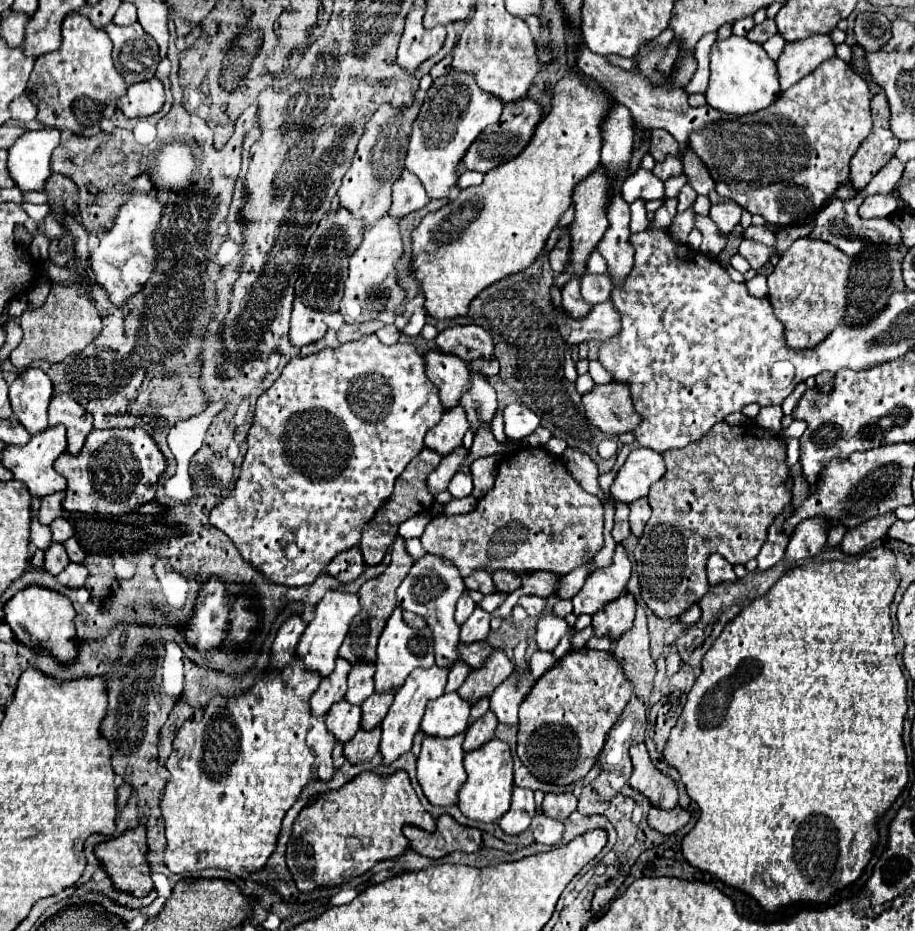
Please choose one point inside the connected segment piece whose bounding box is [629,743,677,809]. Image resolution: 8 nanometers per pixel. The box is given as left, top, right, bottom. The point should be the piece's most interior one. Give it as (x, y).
(659, 788)

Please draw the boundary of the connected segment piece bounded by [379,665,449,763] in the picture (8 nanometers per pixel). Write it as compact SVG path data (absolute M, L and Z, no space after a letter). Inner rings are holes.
M433 665L429 669L415 669L415 673L411 673L407 677L407 681L397 689L397 695L395 695L395 701L393 705L389 707L389 713L385 715L383 723L381 723L381 729L383 729L383 735L381 735L381 745L379 745L379 753L383 755L383 761L385 763L393 763L399 755L403 755L405 751L411 749L411 741L413 741L413 735L419 731L419 725L421 725L421 719L423 719L423 713L425 713L425 705L429 699L435 699L435 697L441 697L445 693L445 685L447 685L447 675L449 675L449 669L447 667L439 667L439 665Z

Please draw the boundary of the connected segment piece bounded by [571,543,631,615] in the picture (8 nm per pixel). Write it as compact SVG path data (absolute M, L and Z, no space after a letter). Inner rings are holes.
M617 543L611 565L589 573L589 577L585 579L585 585L571 599L573 607L575 607L573 613L575 615L581 615L581 613L593 615L595 611L603 609L605 603L609 603L615 597L625 593L629 575L631 575L631 561L629 561L627 549L623 547L623 543Z

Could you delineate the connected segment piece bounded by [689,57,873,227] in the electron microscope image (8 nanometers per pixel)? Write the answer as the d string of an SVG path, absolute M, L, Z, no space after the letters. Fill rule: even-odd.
M839 57L829 59L825 63L821 63L811 75L807 75L803 81L799 81L799 85L793 85L791 89L783 91L781 97L767 109L757 111L757 113L749 113L743 117L733 117L731 121L723 123L723 125L715 125L711 129L705 129L703 133L691 133L691 149L703 159L703 163L707 165L707 169L711 171L715 183L717 183L717 193L721 197L727 197L735 203L739 203L743 209L749 209L749 213L759 213L761 217L765 217L765 221L769 225L777 225L777 227L785 227L785 225L803 225L809 223L807 219L815 217L819 213L819 209L835 195L837 187L841 183L845 183L849 179L849 161L855 155L857 147L861 145L861 141L871 133L873 129L873 119L871 119L871 109L869 109L869 101L871 101L871 91L867 87L867 83Z

